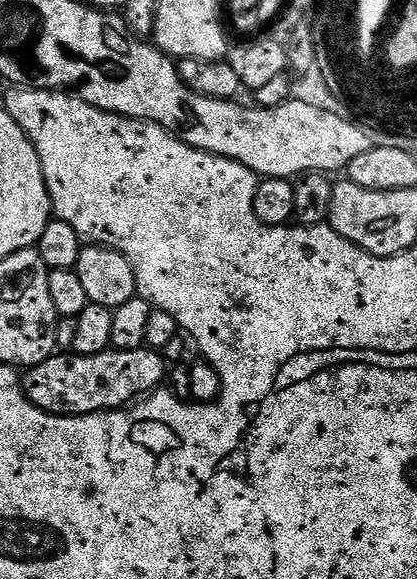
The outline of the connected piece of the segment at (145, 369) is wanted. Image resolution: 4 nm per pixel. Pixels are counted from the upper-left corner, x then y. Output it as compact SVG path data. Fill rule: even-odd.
M113 348L100 352L96 356L80 356L73 352L55 352L48 360L44 360L40 364L29 367L24 374L24 389L26 391L26 398L32 404L36 404L36 408L40 408L44 412L49 414L59 414L60 416L68 416L74 418L78 414L99 414L101 410L121 410L133 403L135 400L141 400L148 394L154 393L167 381L168 378L168 363L161 353L149 348L143 348L140 350L115 350Z

